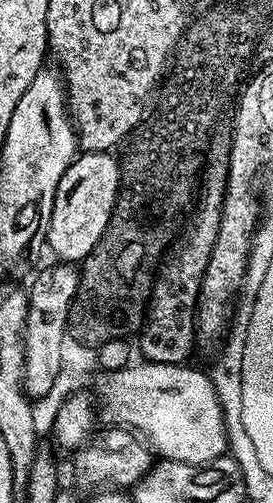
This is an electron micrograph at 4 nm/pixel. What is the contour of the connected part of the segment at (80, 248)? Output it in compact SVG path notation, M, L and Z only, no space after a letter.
M104 151L79 154L64 173L64 177L60 177L50 224L44 229L46 243L55 255L55 260L71 265L81 264L88 253L92 253L101 234L108 227L120 186L120 163L114 157Z

